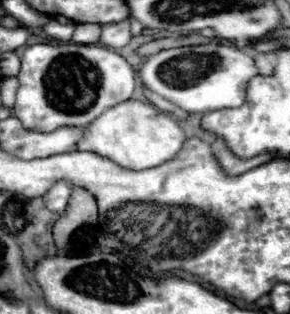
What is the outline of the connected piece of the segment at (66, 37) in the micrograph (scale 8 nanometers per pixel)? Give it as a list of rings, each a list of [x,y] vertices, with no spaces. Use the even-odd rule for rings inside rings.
[[[55,18],[49,20],[49,22],[45,24],[45,34],[47,34],[49,38],[53,38],[53,40],[61,40],[61,42],[69,42],[73,30],[75,30],[75,24],[63,26],[63,24],[59,24]]]

